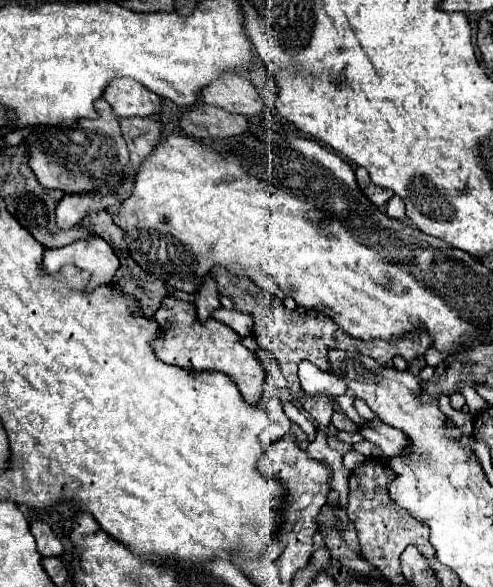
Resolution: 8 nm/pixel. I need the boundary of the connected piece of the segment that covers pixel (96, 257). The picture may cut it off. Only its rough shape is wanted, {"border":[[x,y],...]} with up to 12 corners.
{"border":[[100,237],[44,251],[50,273],[76,265],[92,287],[110,283],[120,261]]}

